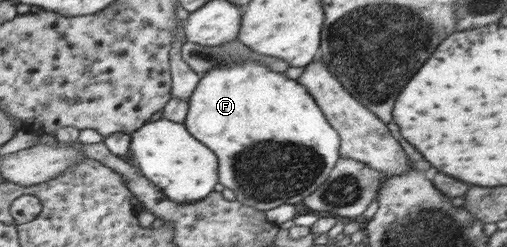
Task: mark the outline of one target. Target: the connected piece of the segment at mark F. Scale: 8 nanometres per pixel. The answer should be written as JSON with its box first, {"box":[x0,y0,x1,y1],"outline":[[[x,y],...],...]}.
{"box":[185,59,342,211],"outline":[[[253,59],[235,61],[231,64],[220,64],[207,71],[199,81],[189,101],[190,110],[185,122],[186,127],[193,136],[197,137],[219,156],[219,164],[221,164],[219,166],[220,183],[234,191],[236,200],[245,203],[247,206],[267,211],[282,204],[305,203],[308,196],[311,196],[330,179],[331,173],[341,157],[340,147],[342,146],[342,140],[340,134],[331,126],[331,122],[327,121],[327,117],[325,117],[323,110],[319,107],[318,101],[315,100],[308,88],[303,86],[298,80],[288,77],[285,72],[273,72],[267,66],[255,62]]]}

